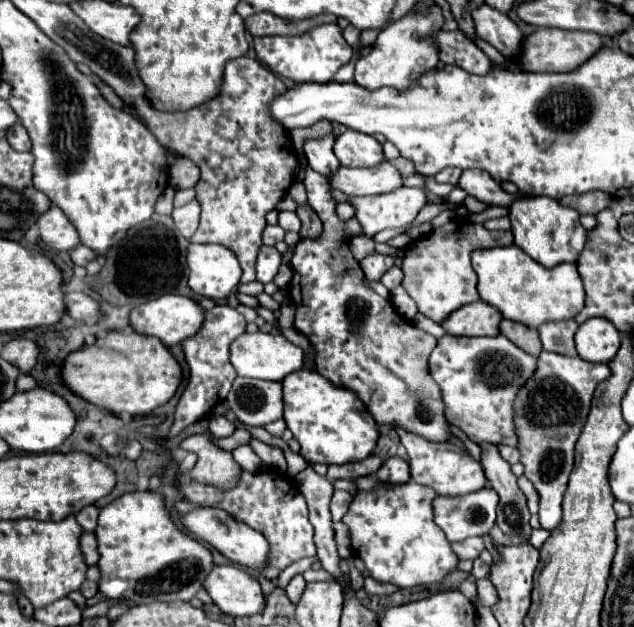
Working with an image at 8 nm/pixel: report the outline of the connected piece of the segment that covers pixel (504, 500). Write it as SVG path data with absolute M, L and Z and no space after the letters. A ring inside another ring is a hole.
M479 443L481 447L481 465L485 469L487 481L499 495L497 525L513 543L527 543L531 535L529 509L523 491L517 485L517 477L511 471L511 465L499 455L499 449L489 443Z

